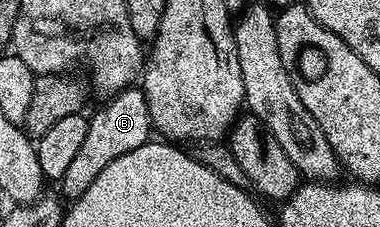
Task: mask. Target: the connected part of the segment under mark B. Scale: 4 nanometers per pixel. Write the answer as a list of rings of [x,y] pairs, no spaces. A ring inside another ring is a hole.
[[[131,86],[122,92],[115,92],[109,97],[110,100],[95,116],[89,117],[90,125],[88,134],[84,134],[84,142],[80,150],[72,157],[68,170],[64,170],[60,187],[61,195],[67,201],[73,202],[96,182],[96,178],[116,158],[128,154],[128,150],[136,150],[136,146],[144,146],[151,139],[152,125],[148,114],[148,102],[141,87]]]

